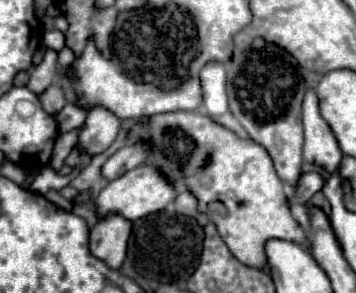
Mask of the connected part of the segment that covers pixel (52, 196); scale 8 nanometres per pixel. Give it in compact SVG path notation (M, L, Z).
M50 190L46 193L45 197L50 202L66 211L71 211L73 208L71 202L65 199L58 191Z

